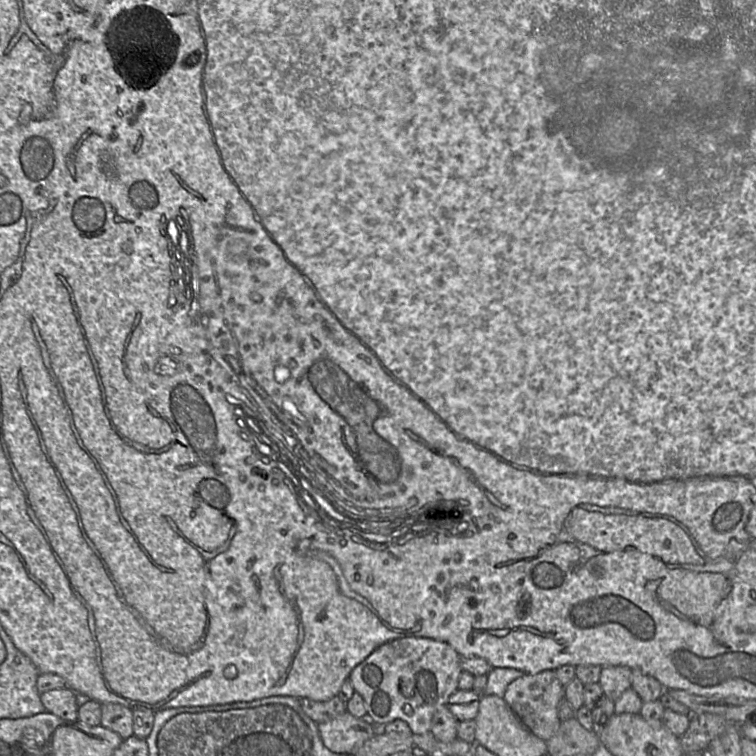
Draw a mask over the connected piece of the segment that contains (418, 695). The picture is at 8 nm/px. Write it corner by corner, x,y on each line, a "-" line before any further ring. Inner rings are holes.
398,638
376,648
366,659
356,665
348,679
354,690
363,700
368,718
376,726
401,719
410,727
413,734
430,733
431,721
435,712
447,704
449,697
458,689
462,672
461,656
449,644
430,638

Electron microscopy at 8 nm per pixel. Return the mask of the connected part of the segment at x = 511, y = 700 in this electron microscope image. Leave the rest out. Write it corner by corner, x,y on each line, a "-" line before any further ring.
544,670
537,674
524,674
507,686
503,697
521,722
534,735
544,741
549,740
561,724
558,716
558,704
563,698
565,698
564,686
558,680
555,670

